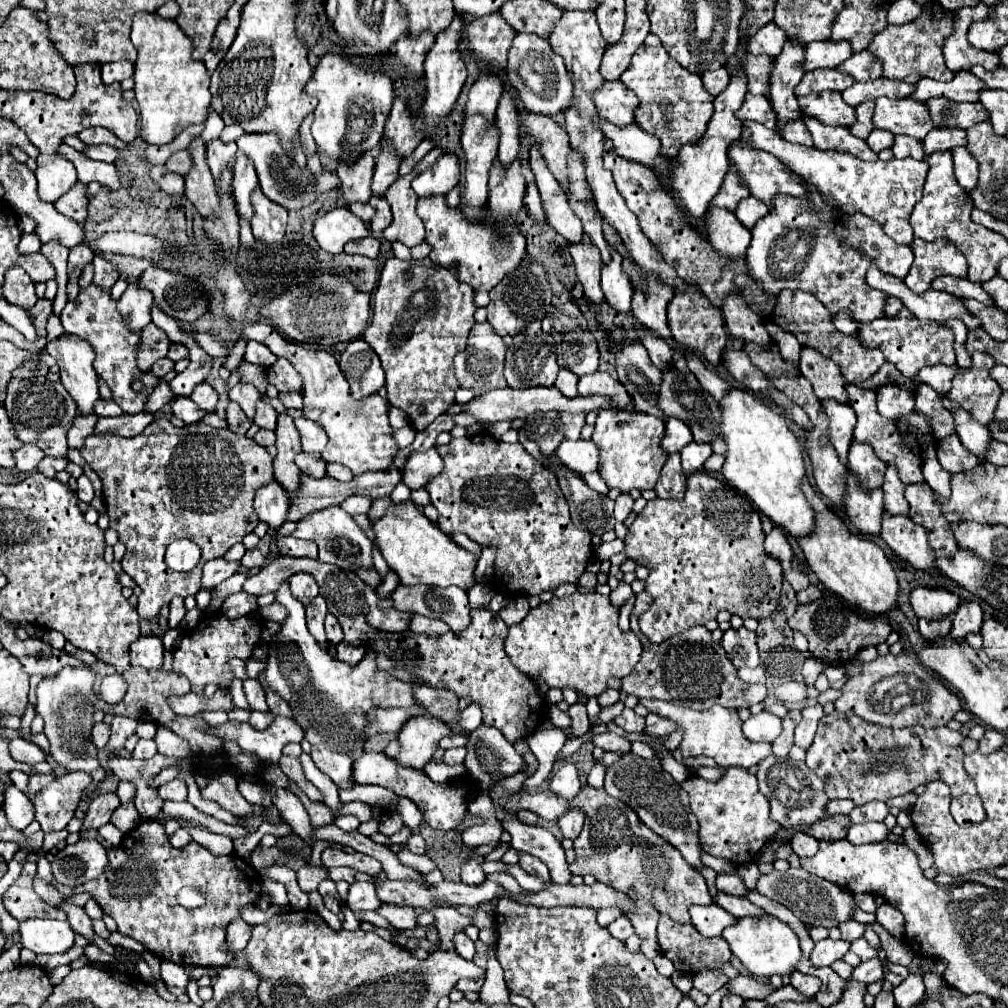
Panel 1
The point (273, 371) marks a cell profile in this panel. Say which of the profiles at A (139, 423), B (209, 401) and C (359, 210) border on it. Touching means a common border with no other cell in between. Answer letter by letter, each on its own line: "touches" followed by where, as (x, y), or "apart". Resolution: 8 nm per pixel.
A: apart
B: apart
C: apart

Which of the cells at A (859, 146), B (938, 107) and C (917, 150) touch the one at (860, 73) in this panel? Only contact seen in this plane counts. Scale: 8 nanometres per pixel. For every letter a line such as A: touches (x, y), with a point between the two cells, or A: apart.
A: apart
B: apart
C: apart

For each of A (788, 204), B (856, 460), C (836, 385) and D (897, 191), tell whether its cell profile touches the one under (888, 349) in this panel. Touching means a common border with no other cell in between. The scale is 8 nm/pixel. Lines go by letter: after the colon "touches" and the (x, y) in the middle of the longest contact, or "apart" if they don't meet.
A: touches (872, 320)
B: apart
C: apart
D: apart

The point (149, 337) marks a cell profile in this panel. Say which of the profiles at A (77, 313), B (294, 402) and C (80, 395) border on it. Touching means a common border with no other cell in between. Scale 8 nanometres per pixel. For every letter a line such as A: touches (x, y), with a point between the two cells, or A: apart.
A: touches (136, 356)
B: apart
C: apart

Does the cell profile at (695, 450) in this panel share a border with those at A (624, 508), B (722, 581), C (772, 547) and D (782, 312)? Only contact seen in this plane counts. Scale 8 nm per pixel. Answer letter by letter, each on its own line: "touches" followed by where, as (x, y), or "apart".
A: apart
B: touches (694, 472)
C: apart
D: apart

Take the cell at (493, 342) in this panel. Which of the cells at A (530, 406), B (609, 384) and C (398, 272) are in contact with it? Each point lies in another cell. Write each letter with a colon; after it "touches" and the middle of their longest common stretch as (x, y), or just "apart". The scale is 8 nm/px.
A: touches (491, 388)
B: apart
C: touches (460, 352)

